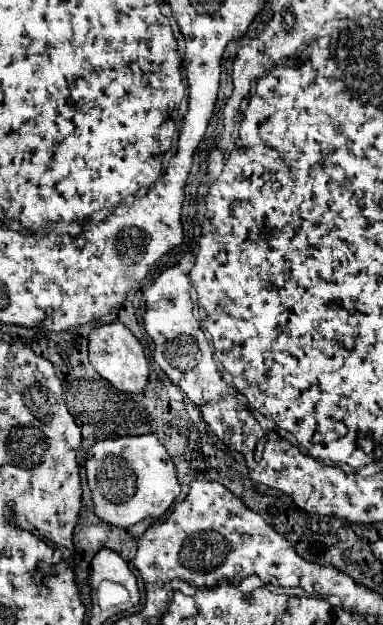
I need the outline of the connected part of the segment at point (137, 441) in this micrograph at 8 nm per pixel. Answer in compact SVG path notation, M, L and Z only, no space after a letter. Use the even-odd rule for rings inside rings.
M154 434L96 442L88 450L86 476L96 516L118 528L130 528L144 518L160 518L180 494L176 468Z

